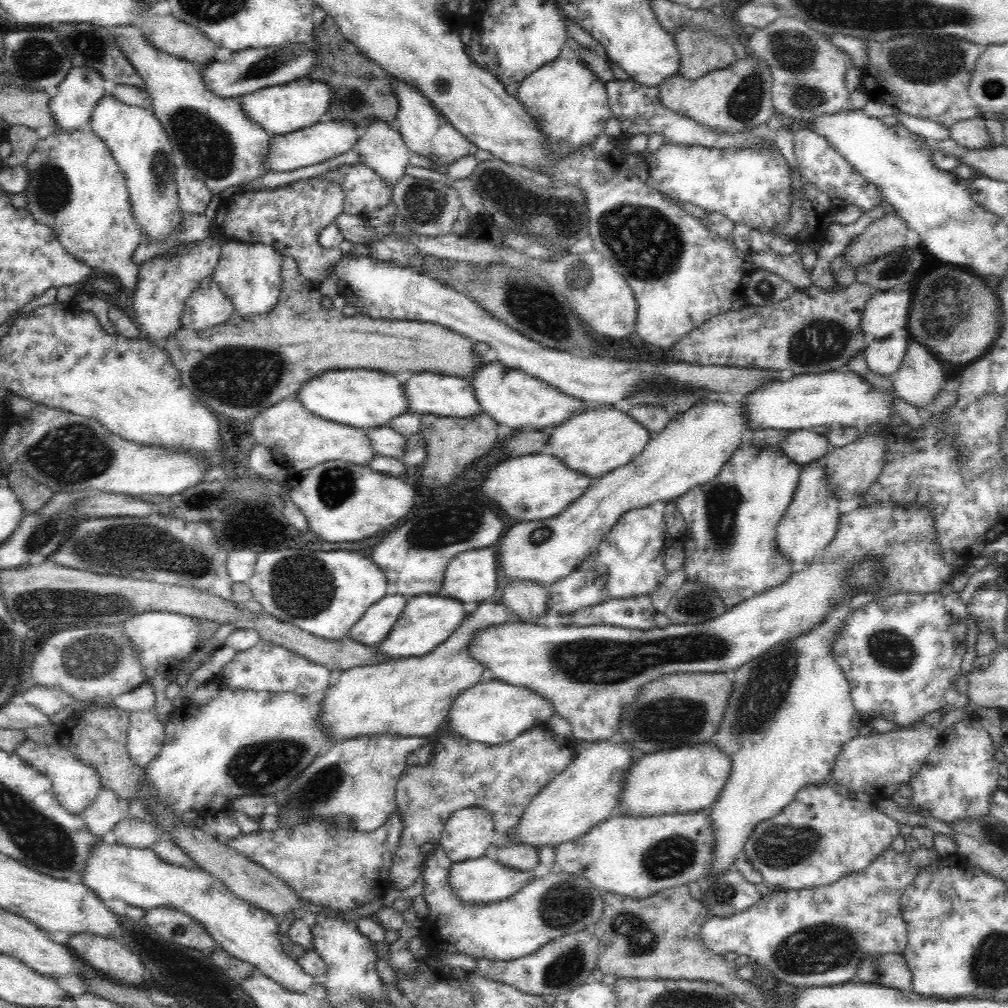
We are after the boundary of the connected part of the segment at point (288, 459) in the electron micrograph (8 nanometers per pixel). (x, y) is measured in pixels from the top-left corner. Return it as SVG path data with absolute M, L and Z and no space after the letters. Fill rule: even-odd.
M299 396L277 402L252 419L252 436L272 452L273 459L292 472L302 473L323 462L342 460L367 466L374 456L367 429L327 421L301 404Z

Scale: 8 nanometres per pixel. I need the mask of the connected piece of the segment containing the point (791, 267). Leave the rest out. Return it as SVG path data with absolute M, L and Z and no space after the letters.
M768 250L751 253L750 260L757 270L762 269L777 274L797 292L804 292L813 285L809 273L806 271L804 260L801 260L798 252L791 256L781 256L772 250Z

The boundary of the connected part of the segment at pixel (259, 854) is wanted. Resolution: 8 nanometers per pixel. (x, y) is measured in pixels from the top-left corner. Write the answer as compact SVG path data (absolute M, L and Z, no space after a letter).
M398 810L384 823L382 828L370 834L349 832L338 825L328 825L322 819L312 819L296 828L278 828L276 831L260 831L252 834L240 834L240 837L225 841L224 845L232 851L245 856L257 865L263 866L274 876L281 878L303 900L326 906L332 910L354 910L363 904L380 899L391 888L389 870L392 858L401 842L403 832L402 815Z

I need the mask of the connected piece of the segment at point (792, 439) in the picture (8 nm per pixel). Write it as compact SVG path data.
M802 429L790 433L778 445L788 458L803 466L813 460L824 459L829 452L830 443L818 432L812 429Z

